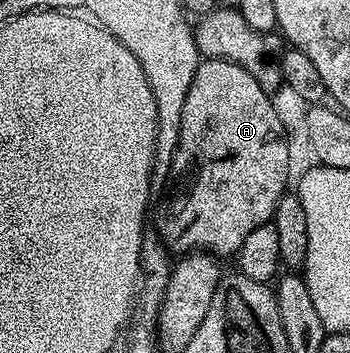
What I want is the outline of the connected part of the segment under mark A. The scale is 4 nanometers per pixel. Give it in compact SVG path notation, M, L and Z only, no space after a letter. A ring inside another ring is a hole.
M203 58L200 61L191 76L191 83L185 96L185 108L181 108L181 132L177 140L177 152L173 152L173 164L169 168L169 181L166 183L167 199L163 202L163 211L159 214L159 234L162 245L168 251L171 250L175 256L182 256L192 252L206 252L216 256L222 254L238 255L241 244L245 236L249 236L255 228L261 228L262 225L270 223L275 215L279 201L283 198L285 191L288 189L287 173L288 169L288 149L286 147L286 136L277 115L274 112L274 106L271 103L268 91L257 84L257 80L245 68L233 64L229 60L220 58Z

